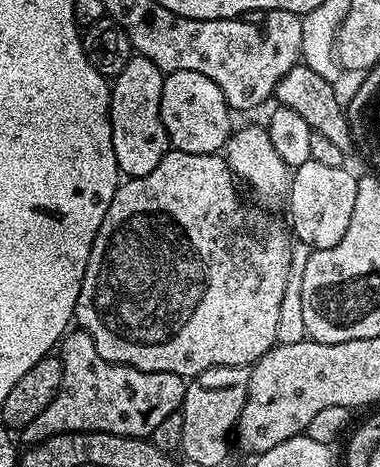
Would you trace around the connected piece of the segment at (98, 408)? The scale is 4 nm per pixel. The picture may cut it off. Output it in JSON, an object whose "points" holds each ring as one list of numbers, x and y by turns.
{"points":[[80,328,70,329,61,339,59,357,63,368,59,392,55,400,20,431,22,443,42,442,45,438,64,434,66,430,94,430,149,438,167,416,180,411,185,399,186,379,178,374,143,372,134,366,118,366,103,360,91,336]]}

